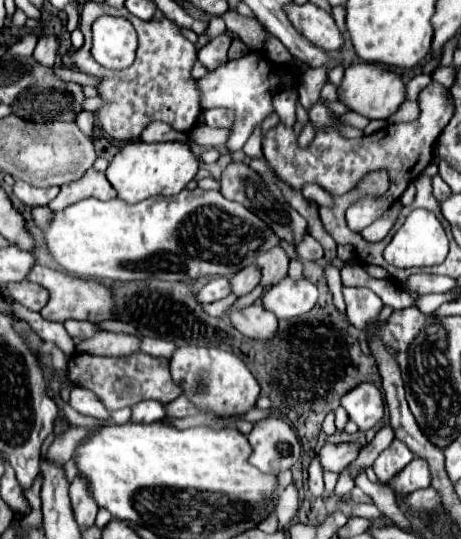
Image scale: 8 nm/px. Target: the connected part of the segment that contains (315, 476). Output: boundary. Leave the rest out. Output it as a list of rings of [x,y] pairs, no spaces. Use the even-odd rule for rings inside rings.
[[[313,459],[309,465],[309,491],[313,497],[321,497],[321,493],[323,493],[323,471],[321,471],[317,459]]]

